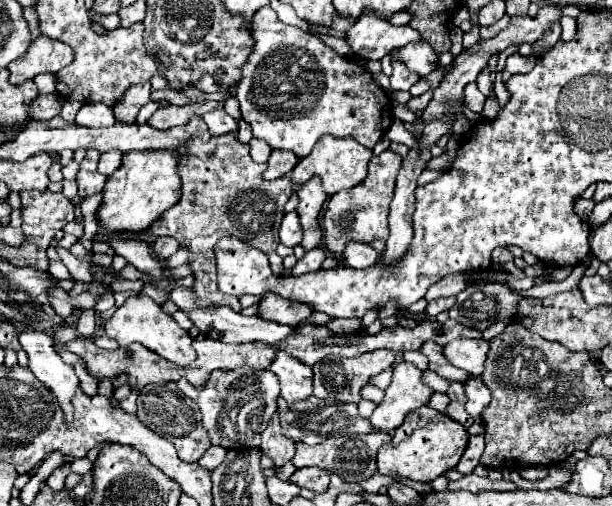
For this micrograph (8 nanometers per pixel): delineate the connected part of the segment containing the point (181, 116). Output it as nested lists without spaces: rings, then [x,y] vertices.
[[[207,101],[203,105],[185,105],[185,107],[175,107],[175,105],[167,105],[159,111],[155,111],[149,119],[147,125],[151,125],[153,129],[171,129],[177,125],[187,125],[191,121],[191,117],[201,117],[207,111],[213,111],[217,107],[223,107],[223,103],[215,103],[215,101]]]

